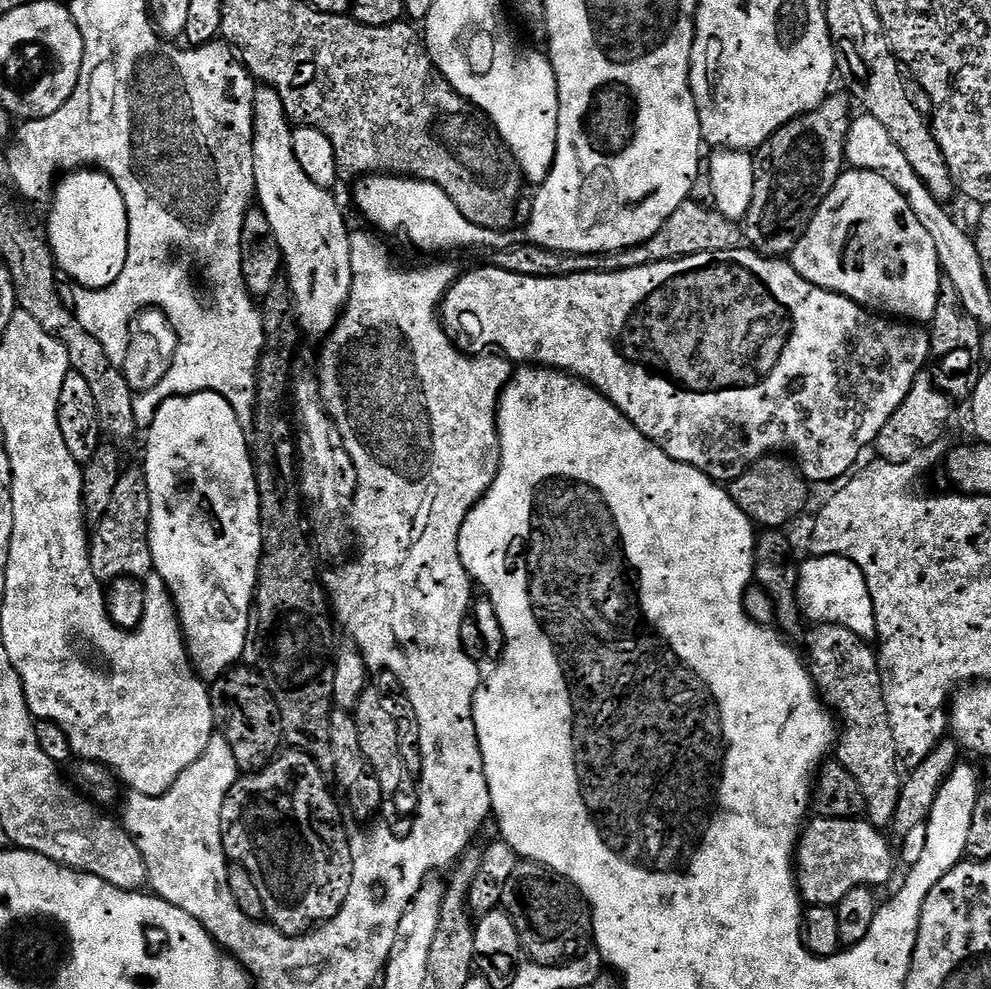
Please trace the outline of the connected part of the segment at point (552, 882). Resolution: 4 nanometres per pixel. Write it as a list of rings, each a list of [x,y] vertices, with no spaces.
[[[517,863],[510,882],[506,882],[502,907],[511,914],[529,961],[563,965],[593,947],[592,909],[588,907],[585,893],[571,880],[564,880],[542,864]]]

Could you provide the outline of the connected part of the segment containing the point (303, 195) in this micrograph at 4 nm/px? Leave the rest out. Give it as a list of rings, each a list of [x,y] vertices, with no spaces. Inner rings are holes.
[[[259,87],[252,109],[254,196],[258,207],[270,218],[274,238],[278,238],[288,288],[296,305],[298,327],[301,333],[324,338],[335,328],[352,289],[350,227],[333,193],[322,186],[314,186],[298,165],[293,131],[281,96],[273,88]]]

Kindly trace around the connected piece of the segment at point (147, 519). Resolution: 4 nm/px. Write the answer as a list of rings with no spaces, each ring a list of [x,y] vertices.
[[[139,467],[121,471],[114,499],[110,501],[107,516],[98,521],[100,528],[90,540],[90,555],[94,574],[102,582],[111,582],[123,576],[144,578],[153,571],[152,551],[148,532],[152,529],[152,507],[148,483]]]

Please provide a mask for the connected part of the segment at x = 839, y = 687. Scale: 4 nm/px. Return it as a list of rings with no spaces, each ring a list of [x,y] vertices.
[[[817,624],[812,630],[808,636],[806,660],[820,699],[838,721],[835,759],[854,774],[854,782],[858,782],[862,790],[867,821],[884,830],[896,819],[902,768],[896,759],[894,730],[890,730],[890,714],[884,701],[880,661],[873,645],[846,626]]]

